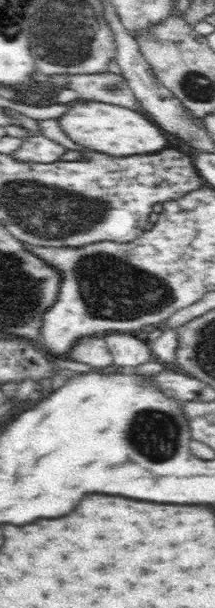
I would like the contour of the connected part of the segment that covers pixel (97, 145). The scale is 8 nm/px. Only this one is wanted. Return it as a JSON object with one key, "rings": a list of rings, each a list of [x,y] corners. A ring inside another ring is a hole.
{"rings":[[[76,100],[75,104],[70,105],[58,118],[60,118],[58,125],[70,140],[90,150],[112,154],[114,157],[152,154],[154,150],[160,150],[162,146],[166,146],[166,138],[162,136],[158,125],[154,125],[138,111],[128,107],[98,101]]]}

